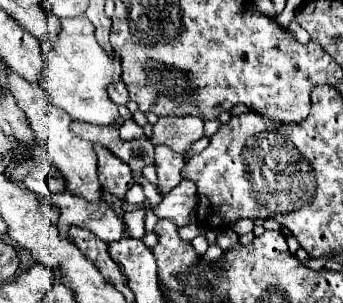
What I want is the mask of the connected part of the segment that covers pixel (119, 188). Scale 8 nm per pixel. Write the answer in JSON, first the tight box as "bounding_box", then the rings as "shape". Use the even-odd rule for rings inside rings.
{"bounding_box":[95,144,133,200],"shape":[[[95,144],[95,152],[99,158],[97,172],[99,172],[99,182],[101,182],[103,190],[117,196],[119,200],[125,200],[125,192],[133,184],[129,166],[125,166],[117,156],[109,154],[109,150],[105,150],[99,144]]]}

